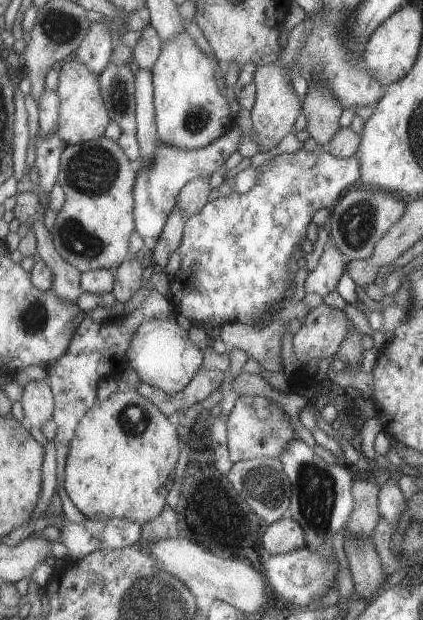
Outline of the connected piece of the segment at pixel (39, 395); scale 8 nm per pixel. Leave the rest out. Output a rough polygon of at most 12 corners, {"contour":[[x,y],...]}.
{"contour":[[30,381],[21,403],[28,428],[53,419],[55,398],[44,381]]}

